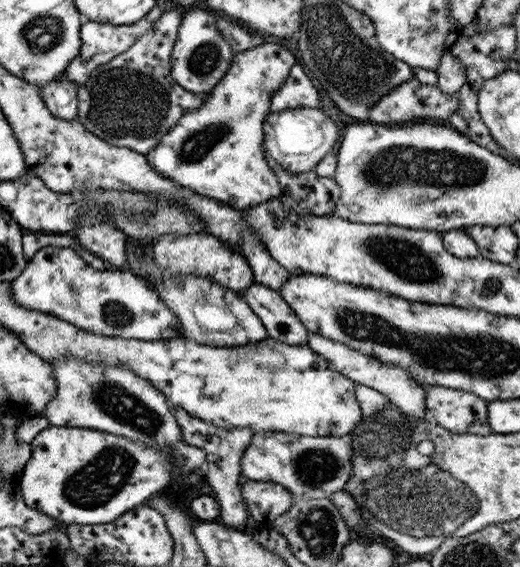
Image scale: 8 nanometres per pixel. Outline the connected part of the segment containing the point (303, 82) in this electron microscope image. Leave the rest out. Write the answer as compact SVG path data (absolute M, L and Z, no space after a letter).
M295 63L289 68L289 74L283 86L271 94L270 112L292 108L313 108L320 110L321 98L317 88L313 87L306 71Z

